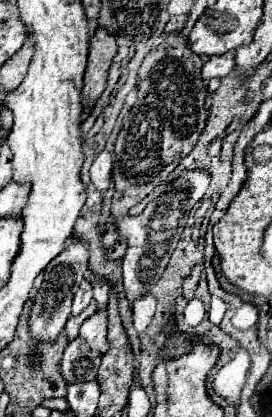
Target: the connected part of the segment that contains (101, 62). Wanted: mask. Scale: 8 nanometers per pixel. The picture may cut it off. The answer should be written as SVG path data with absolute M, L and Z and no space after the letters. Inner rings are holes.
M97 27L95 35L91 37L89 65L85 71L83 91L81 91L81 101L85 105L85 113L91 111L91 107L97 103L99 95L103 93L105 83L107 83L107 73L109 73L109 67L111 67L111 61L115 55L117 55L115 37L109 35L105 27Z

